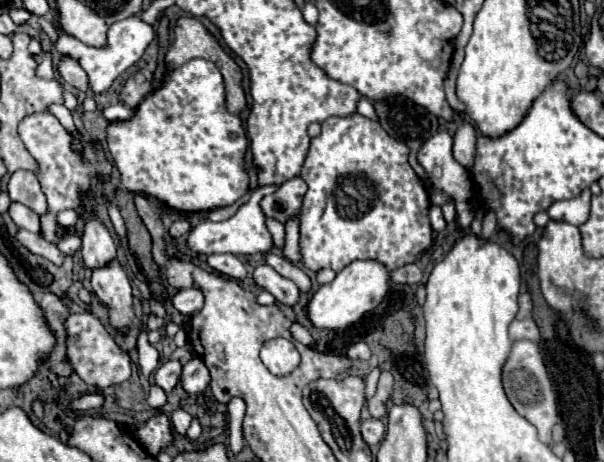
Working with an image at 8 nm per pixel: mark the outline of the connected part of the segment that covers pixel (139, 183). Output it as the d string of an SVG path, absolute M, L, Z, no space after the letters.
M194 58L172 70L162 88L148 94L136 114L128 122L112 122L108 126L108 148L120 170L120 182L130 192L144 192L166 202L180 212L208 212L234 204L250 188L248 172L244 170L244 152L248 138L242 120L230 114L224 106L224 80L216 64L204 58Z

